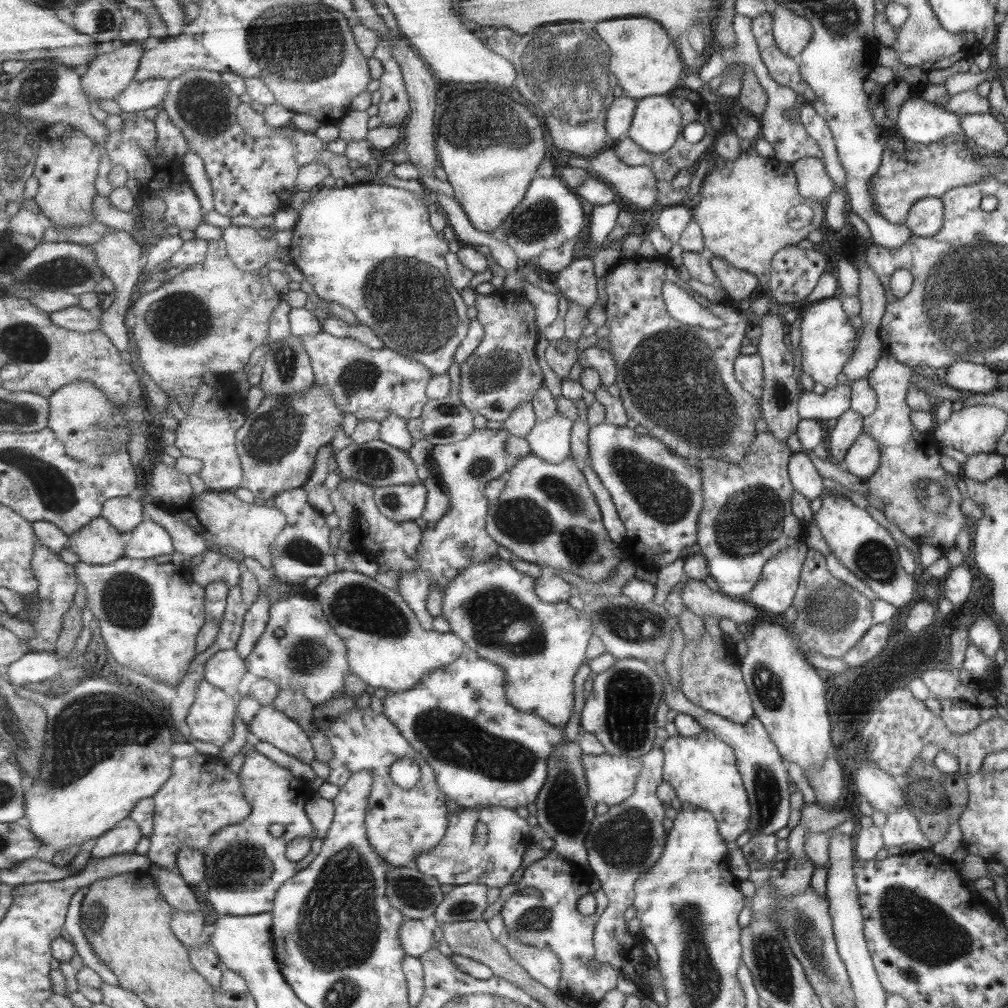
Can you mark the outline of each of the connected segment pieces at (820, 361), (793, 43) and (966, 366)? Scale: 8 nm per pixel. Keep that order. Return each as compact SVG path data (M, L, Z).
M840 295L812 303L812 306L801 309L800 324L802 351L802 368L815 383L823 384L827 389L838 386L838 374L850 360L858 345L859 332L852 327L848 314L843 309Z
M777 5L773 12L773 36L783 54L798 59L812 39L812 24L793 10Z
M956 361L947 368L946 377L938 381L960 390L987 393L1000 387L998 375L986 364Z

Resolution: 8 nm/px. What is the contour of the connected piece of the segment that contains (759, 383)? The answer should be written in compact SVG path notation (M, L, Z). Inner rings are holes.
M758 353L740 354L735 360L735 377L754 398L762 397L764 388L763 360Z

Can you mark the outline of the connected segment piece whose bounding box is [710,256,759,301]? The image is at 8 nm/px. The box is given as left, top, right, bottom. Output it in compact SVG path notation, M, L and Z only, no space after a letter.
M714 256L710 259L710 264L716 273L719 286L726 291L728 298L742 301L758 288L759 278L756 275L734 268L724 258Z

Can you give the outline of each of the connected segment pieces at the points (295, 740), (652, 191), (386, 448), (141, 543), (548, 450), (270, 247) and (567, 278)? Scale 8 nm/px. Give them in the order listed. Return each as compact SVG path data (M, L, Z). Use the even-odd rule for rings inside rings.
M263 705L255 716L250 730L262 741L276 745L284 752L296 756L308 764L317 759L312 734L308 733L288 713L274 705Z
M614 148L601 150L591 158L572 156L572 166L586 170L610 185L618 196L643 209L658 206L658 188L653 170L646 165L626 165Z
M382 439L373 440L366 444L354 442L350 447L335 454L334 460L340 463L338 473L342 478L355 479L372 487L388 487L404 484L423 484L418 465L412 455L404 449L396 448Z
M146 514L145 522L133 533L127 544L127 556L132 559L155 559L177 552L172 534Z
M558 413L539 422L527 439L532 444L534 454L554 464L560 464L573 456L574 427L574 421Z
M230 225L225 229L225 239L229 246L230 256L232 256L236 264L246 270L246 272L258 272L258 270L262 270L264 266L268 267L272 259L280 259L280 248L286 248L280 246L280 242L278 242L276 236L272 236L271 239L264 238L264 236L260 234L259 228L250 226Z
M591 257L577 258L572 264L559 273L556 286L570 303L580 304L588 313L592 304L598 300L596 288L596 274L594 274L594 260Z

